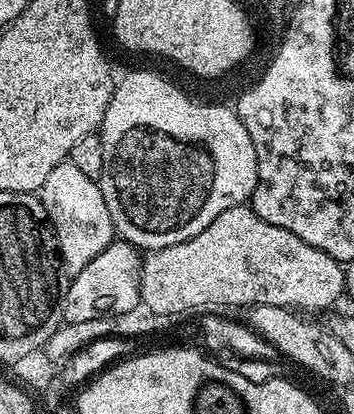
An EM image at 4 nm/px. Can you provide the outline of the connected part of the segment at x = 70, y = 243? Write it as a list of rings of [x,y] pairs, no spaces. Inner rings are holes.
[[[68,159],[49,172],[48,179],[41,187],[40,196],[49,228],[54,228],[54,233],[58,236],[56,249],[61,264],[67,270],[70,268],[71,274],[88,267],[88,263],[92,263],[92,259],[96,259],[104,247],[116,240],[112,215],[108,215],[108,203],[104,203],[101,184],[95,178],[84,175],[84,171],[80,171],[80,167]]]

